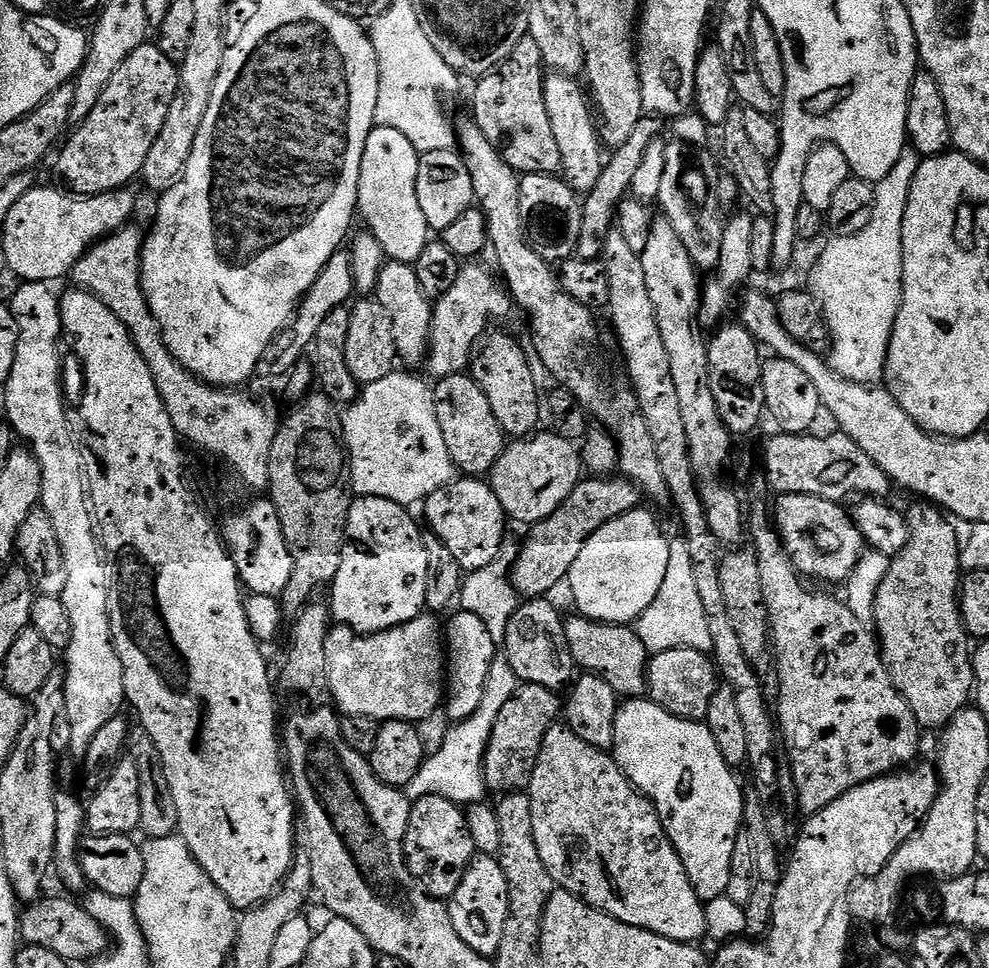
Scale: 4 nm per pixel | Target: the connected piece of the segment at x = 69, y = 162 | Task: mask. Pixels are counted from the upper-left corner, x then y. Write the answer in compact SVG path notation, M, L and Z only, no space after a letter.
M155 43L138 46L138 50L114 70L114 78L106 82L98 106L94 106L82 123L71 129L72 137L70 132L63 141L64 149L62 144L60 157L56 160L59 183L78 196L97 196L128 188L131 180L143 173L146 154L150 154L154 138L158 138L162 126L166 126L166 113L178 90L179 77L179 67L166 58Z

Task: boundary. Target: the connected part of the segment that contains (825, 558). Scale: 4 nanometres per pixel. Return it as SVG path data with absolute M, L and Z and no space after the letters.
M783 493L780 500L774 504L774 527L780 533L780 541L784 550L792 559L792 565L800 571L801 576L816 580L825 580L828 584L843 585L851 576L852 571L858 566L860 557L866 551L862 534L858 534L858 526L852 521L847 507L830 502L826 498L814 498L810 494Z

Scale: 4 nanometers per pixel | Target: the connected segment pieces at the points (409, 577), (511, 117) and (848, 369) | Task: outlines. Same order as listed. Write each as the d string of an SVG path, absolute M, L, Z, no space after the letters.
M362 496L348 506L348 521L344 531L346 542L340 551L338 574L330 585L330 611L337 625L353 628L361 634L385 632L399 624L410 622L425 611L426 550L422 546L422 528L412 521L407 507L386 498Z
M530 38L518 42L514 50L495 70L475 81L472 112L476 125L490 138L502 158L517 174L556 174L561 171L558 141L546 114L544 78L546 69L538 42Z
M910 146L904 147L902 154L898 154L898 162L894 162L894 170L890 170L886 178L875 181L874 214L870 218L870 223L862 230L858 230L858 234L833 235L832 241L821 250L820 257L817 258L816 265L808 276L807 287L814 294L814 298L818 298L828 328L832 331L830 349L832 369L850 382L876 386L884 378L886 354L890 346L894 322L898 318L904 289L902 222L906 218L906 202L910 198L910 186L914 182L914 174L918 174L921 159L918 150Z

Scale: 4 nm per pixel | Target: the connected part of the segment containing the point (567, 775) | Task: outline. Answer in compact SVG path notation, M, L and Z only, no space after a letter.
M556 723L542 742L542 750L536 759L532 781L528 784L526 791L534 814L534 842L538 842L538 854L542 854L542 862L557 889L579 896L592 908L608 912L614 918L618 918L630 926L645 928L647 932L665 936L674 942L696 944L700 942L700 939L705 939L708 936L706 914L704 913L705 901L698 898L698 894L686 874L686 866L682 866L682 858L678 858L678 854L662 826L660 815L656 812L652 801L632 787L632 783L624 776L624 771L616 765L615 759L605 749L590 746L590 742L582 742L582 738L578 738L578 734L574 734L563 723Z

